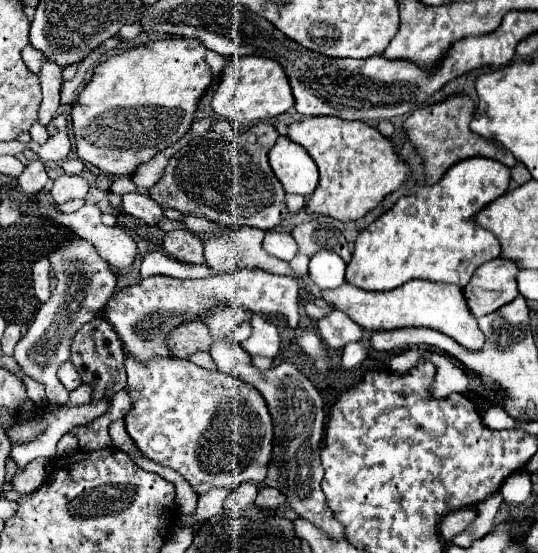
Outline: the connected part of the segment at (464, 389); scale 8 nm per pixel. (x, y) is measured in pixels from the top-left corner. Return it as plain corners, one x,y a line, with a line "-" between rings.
432,352
434,362
436,362
436,384
432,384
432,394
436,396
446,396
452,392
468,394
472,390
470,386
470,376
458,368
450,358

